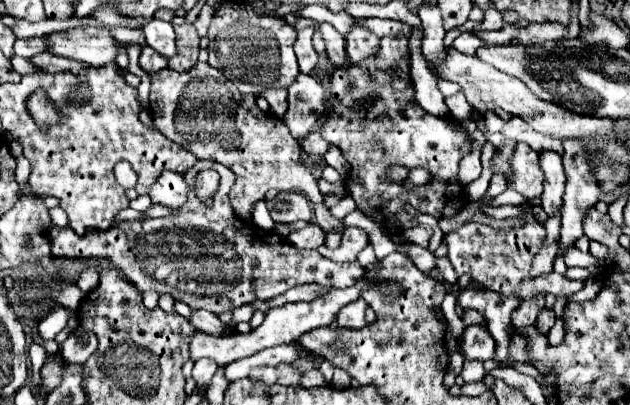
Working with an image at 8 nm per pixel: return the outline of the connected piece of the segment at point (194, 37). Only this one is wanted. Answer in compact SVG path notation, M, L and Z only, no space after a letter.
M180 24L180 26L174 26L174 30L176 30L178 54L172 60L168 60L168 68L174 68L178 72L186 72L198 60L200 36L192 24Z

